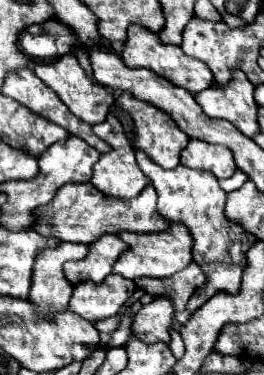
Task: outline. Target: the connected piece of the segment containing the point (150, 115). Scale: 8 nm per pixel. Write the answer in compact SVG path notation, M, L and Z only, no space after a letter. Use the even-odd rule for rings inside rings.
M119 93L115 103L109 109L111 113L127 113L129 119L133 121L131 127L131 145L135 151L145 153L153 163L157 163L163 169L173 169L179 165L179 153L183 149L183 145L187 145L189 137L177 129L177 125L173 125L173 121L159 113L159 109L155 109L153 105L145 105L141 101L135 101L129 93Z

